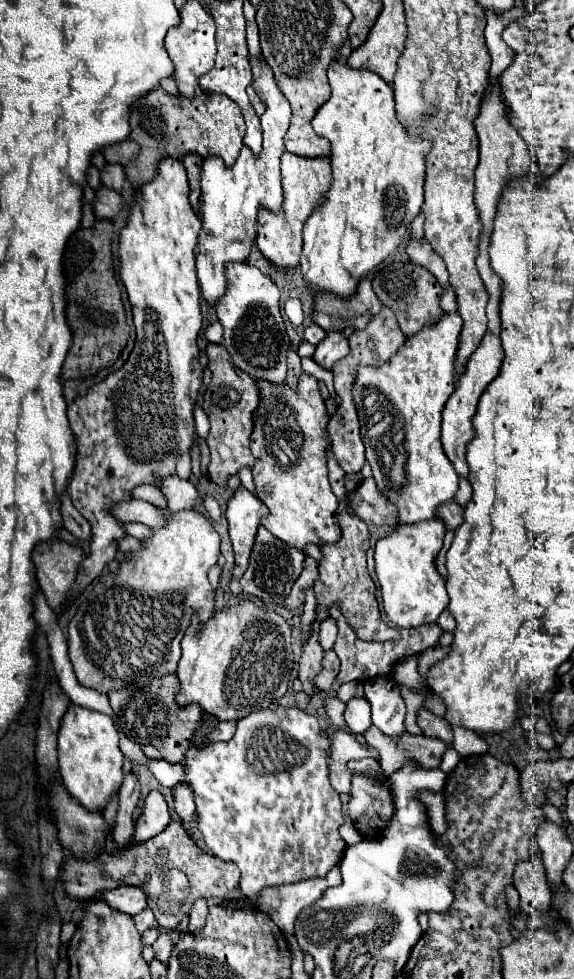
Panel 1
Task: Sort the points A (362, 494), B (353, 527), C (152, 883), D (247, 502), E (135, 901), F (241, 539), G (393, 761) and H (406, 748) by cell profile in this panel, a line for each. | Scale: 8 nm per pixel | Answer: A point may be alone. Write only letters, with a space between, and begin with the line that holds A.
A
B
C
D F
E
G H

